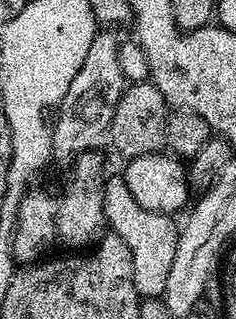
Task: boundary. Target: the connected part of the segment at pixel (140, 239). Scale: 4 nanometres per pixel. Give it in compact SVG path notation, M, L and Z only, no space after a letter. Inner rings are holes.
M122 174L108 178L103 185L103 218L106 226L125 245L129 245L129 257L133 257L133 285L144 299L158 299L165 293L165 281L169 278L169 268L173 266L173 256L177 254L179 227L170 215L153 213L137 205L129 185L125 185Z

